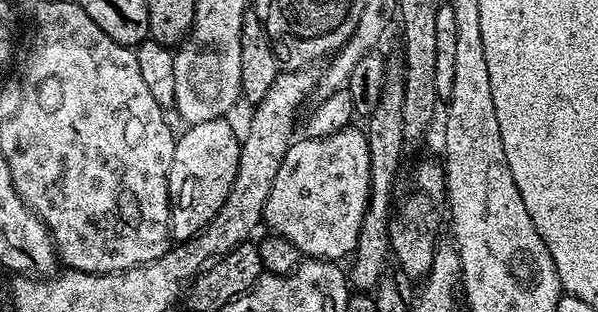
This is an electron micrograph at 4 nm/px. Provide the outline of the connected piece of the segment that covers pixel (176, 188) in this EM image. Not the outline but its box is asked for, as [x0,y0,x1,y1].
[168,117,241,241]

